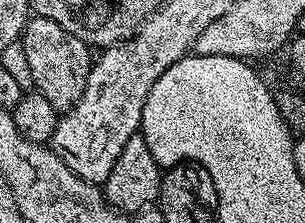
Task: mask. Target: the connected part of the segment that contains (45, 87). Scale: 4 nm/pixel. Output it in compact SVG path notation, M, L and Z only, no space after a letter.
M34 16L22 29L20 39L24 48L24 56L28 56L28 65L32 68L34 90L52 104L60 112L65 112L80 100L84 92L84 84L88 80L88 72L92 65L92 50L80 41L72 32L60 28L56 20Z

